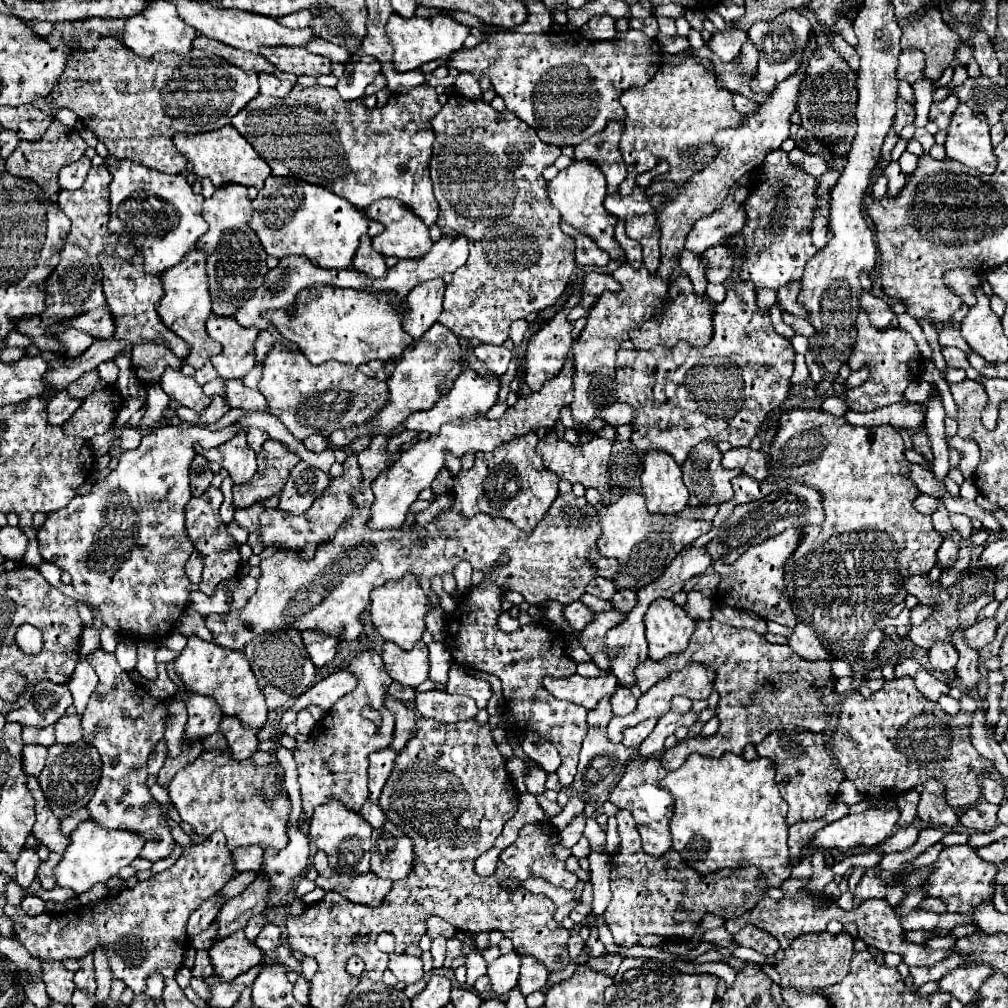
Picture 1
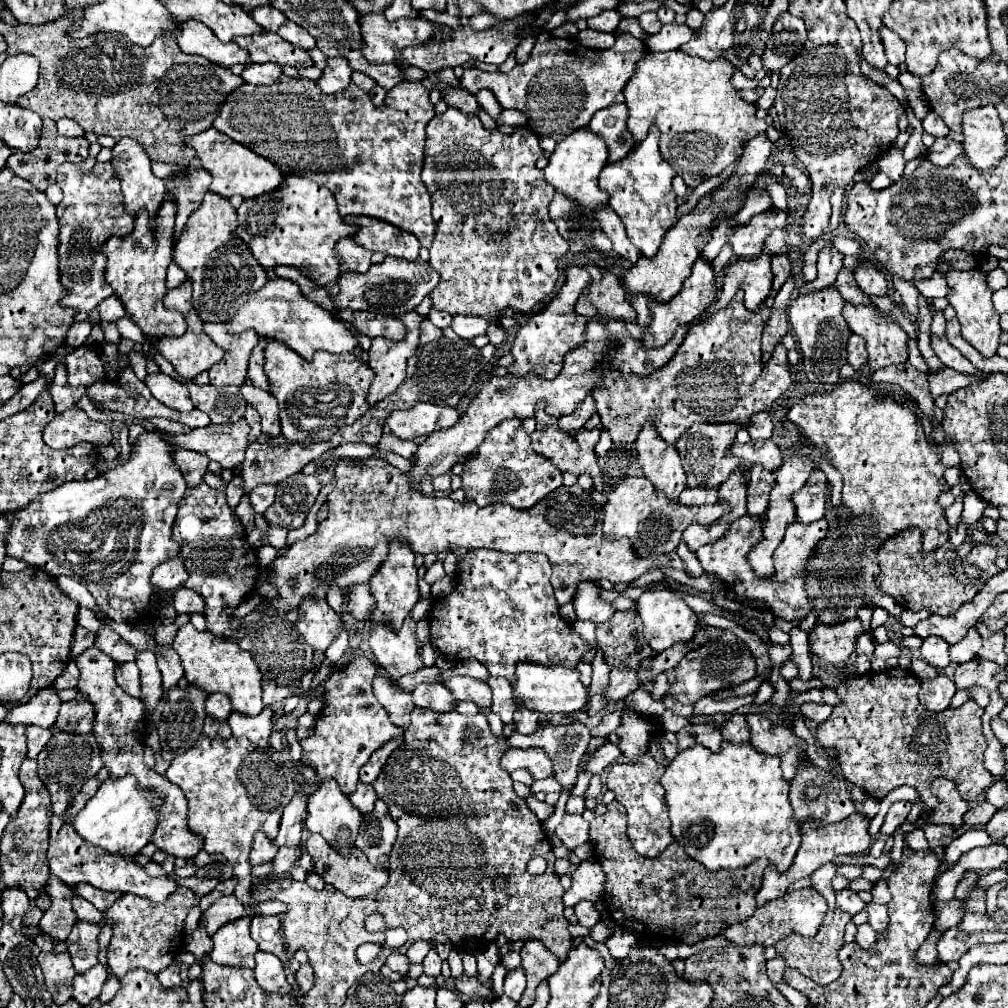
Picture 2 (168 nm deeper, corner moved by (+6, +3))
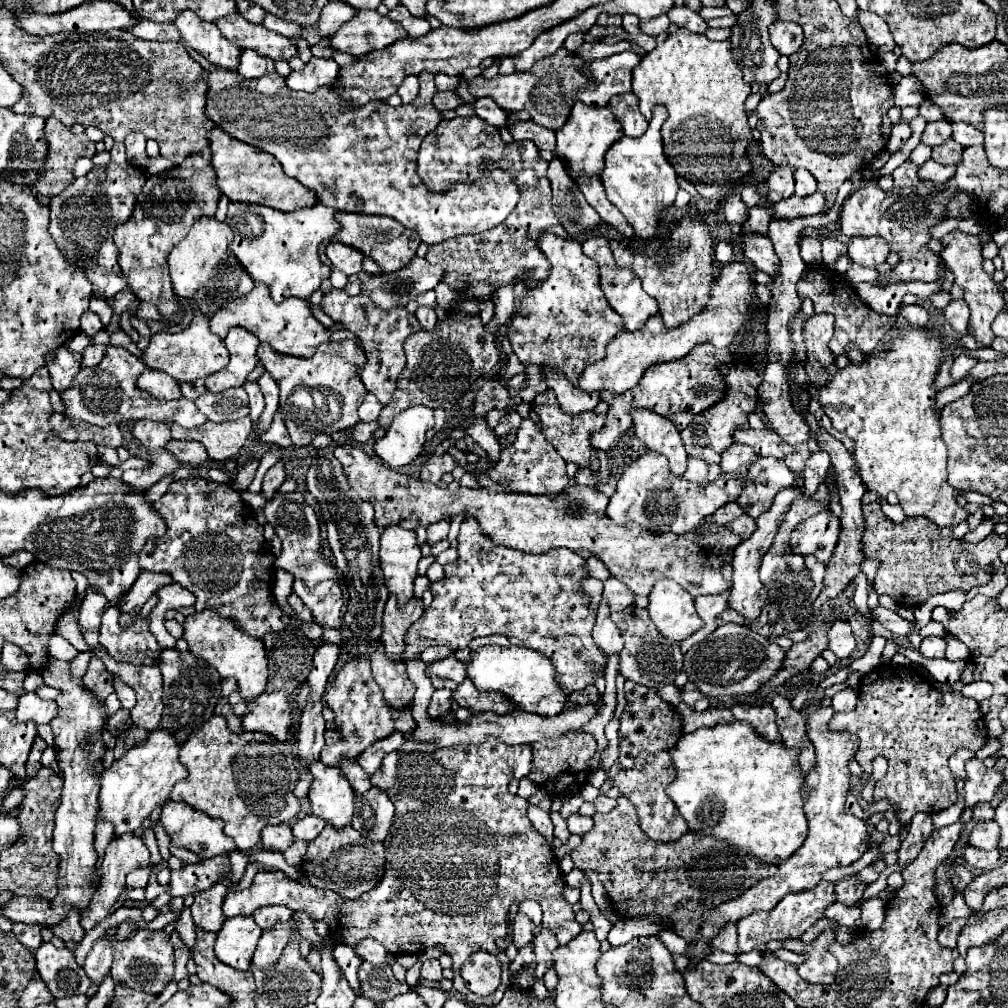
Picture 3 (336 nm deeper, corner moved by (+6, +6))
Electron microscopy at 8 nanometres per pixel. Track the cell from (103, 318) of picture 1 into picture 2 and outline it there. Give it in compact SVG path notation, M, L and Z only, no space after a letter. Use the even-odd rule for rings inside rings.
M114 295L104 299L96 309L100 313L100 321L118 321L120 317L124 317L124 307Z

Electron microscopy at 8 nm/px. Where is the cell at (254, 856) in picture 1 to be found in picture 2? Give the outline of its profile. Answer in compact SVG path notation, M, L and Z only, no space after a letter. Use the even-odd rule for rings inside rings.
M260 833L258 837L254 837L254 845L250 851L250 863L252 865L262 865L262 863L270 863L276 855L278 847L264 835Z

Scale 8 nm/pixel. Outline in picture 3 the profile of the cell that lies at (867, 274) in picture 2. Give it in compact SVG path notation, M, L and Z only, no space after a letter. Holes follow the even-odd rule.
M872 236L872 238L852 238L848 242L848 256L860 264L860 266L870 266L876 268L878 264L886 262L890 254L890 248L884 238Z

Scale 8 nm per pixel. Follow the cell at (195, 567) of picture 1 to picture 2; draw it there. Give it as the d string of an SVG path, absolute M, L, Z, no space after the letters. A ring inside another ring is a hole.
M172 557L170 561L164 561L162 565L156 567L152 575L152 585L168 591L186 583L186 579L188 579L188 571L184 567L182 557Z

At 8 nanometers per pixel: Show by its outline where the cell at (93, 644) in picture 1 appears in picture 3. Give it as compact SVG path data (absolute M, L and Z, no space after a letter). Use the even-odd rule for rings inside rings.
M156 594L152 595L142 607L135 623L128 628L128 632L114 626L114 606L102 614L100 644L108 650L108 654L114 660L130 662L130 664L156 664L162 646L150 634L148 615L157 602Z

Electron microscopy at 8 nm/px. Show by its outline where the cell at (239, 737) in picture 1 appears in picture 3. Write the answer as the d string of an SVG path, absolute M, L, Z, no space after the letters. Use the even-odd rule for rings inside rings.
M286 690L262 692L250 702L250 712L244 716L244 730L266 732L284 742L294 722L294 702Z

